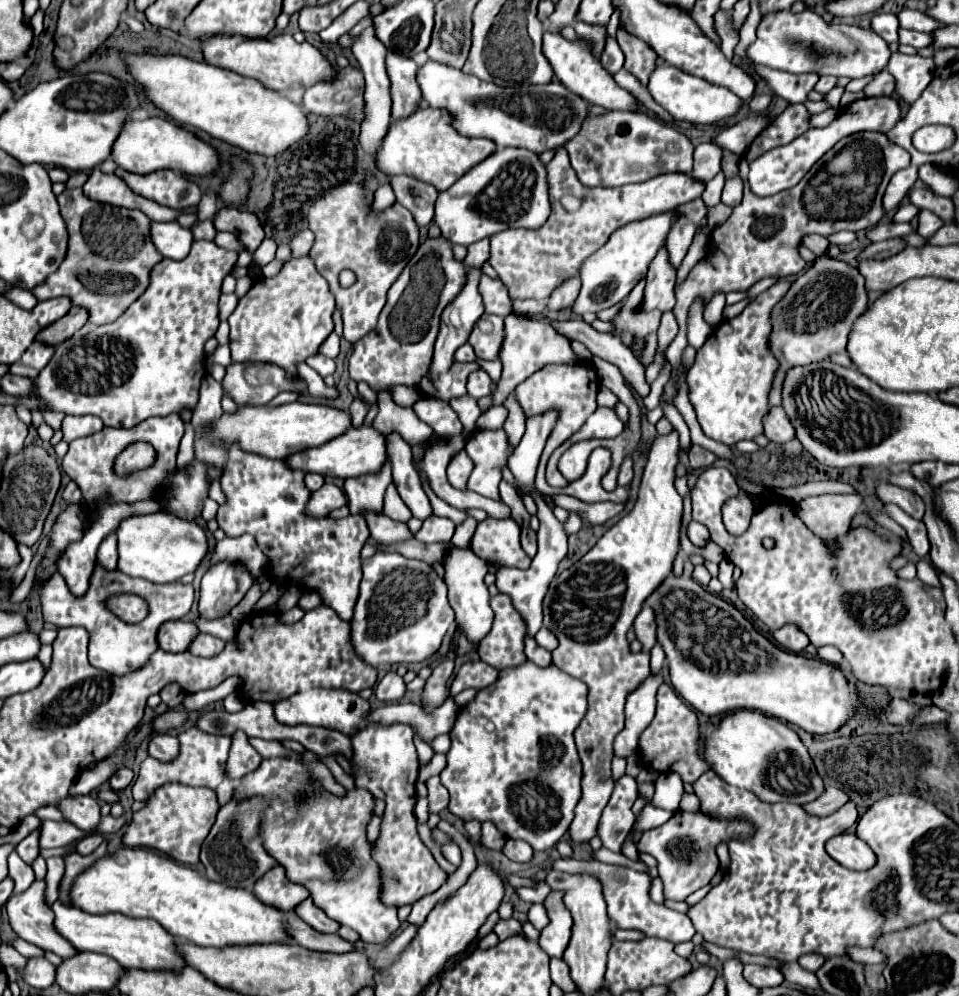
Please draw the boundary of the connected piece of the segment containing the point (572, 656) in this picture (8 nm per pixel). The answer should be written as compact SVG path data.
M677 432L657 436L649 452L635 508L613 524L579 562L561 572L551 582L543 600L543 626L559 638L553 664L565 674L583 680L589 688L587 714L575 730L575 744L583 764L583 794L569 828L573 842L591 840L597 834L601 812L615 786L611 780L611 746L623 728L625 698L649 676L649 656L643 656L643 652L633 654L625 634L639 614L643 600L671 574L673 558L679 552L683 498L673 486L677 462Z

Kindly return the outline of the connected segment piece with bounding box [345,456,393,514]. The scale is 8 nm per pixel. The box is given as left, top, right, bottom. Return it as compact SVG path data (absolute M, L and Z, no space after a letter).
M387 456L383 468L373 474L363 474L345 480L345 492L349 498L351 514L361 512L383 512L383 496L387 486L391 484L391 460Z

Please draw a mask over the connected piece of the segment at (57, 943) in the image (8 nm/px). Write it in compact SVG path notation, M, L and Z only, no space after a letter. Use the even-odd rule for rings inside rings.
M35 880L25 892L21 894L13 894L7 904L5 904L5 910L9 914L9 922L13 926L13 930L17 932L19 938L39 946L41 950L51 950L55 952L57 956L61 958L67 958L67 956L73 956L77 950L71 948L71 944L67 944L67 940L63 940L57 932L55 932L55 926L53 926L53 912L51 912L51 906L43 900L43 894L45 894L45 880Z

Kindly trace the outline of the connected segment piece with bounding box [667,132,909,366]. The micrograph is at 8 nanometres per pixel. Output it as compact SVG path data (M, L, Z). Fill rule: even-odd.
M857 132L855 136L847 136L847 140L841 140L839 144L835 144L835 148L831 148L831 152L827 152L813 166L813 170L805 176L805 180L801 180L791 190L761 198L751 192L751 188L745 180L745 196L743 196L741 204L733 208L733 214L721 226L717 226L713 230L713 248L709 248L707 258L701 260L679 286L675 286L677 304L675 304L673 312L675 312L679 332L677 338L671 342L671 346L667 348L667 360L671 362L671 366L679 364L679 352L683 352L683 348L687 346L687 310L697 296L703 296L703 300L709 302L713 292L717 292L717 290L721 290L721 292L731 292L731 290L739 290L739 288L749 290L755 282L759 282L763 278L781 280L781 278L797 276L807 266L807 262L797 252L797 246L801 244L801 238L805 234L829 236L829 234L835 234L841 230L859 232L859 230L877 226L877 222L885 216L885 208L881 202L885 188L887 188L891 176L895 172L899 172L901 168L907 168L907 164L909 164L909 152L899 148L897 144L891 144L885 134ZM843 174L855 176L857 182L843 182Z

